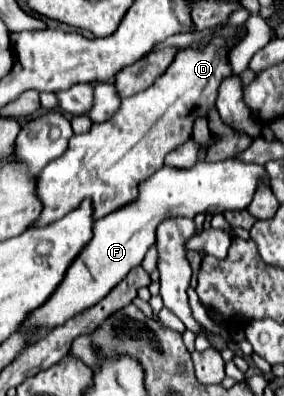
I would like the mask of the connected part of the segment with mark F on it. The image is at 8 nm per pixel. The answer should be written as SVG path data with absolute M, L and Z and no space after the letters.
M226 159L216 163L198 161L190 169L162 167L148 179L140 181L138 197L134 201L122 205L120 209L112 211L112 215L106 215L104 219L98 219L94 223L94 235L88 247L84 247L76 261L72 261L64 275L64 281L60 283L60 287L56 287L56 293L50 295L48 303L32 311L32 315L28 315L18 327L18 333L24 333L32 341L36 341L40 335L66 323L66 319L72 319L72 315L78 315L80 311L96 305L98 299L102 299L116 283L120 283L120 279L124 279L124 275L132 267L142 263L146 251L156 241L156 227L162 221L170 217L192 219L198 213L216 215L226 209L246 209L256 191L258 177L266 179L266 171L262 165Z

